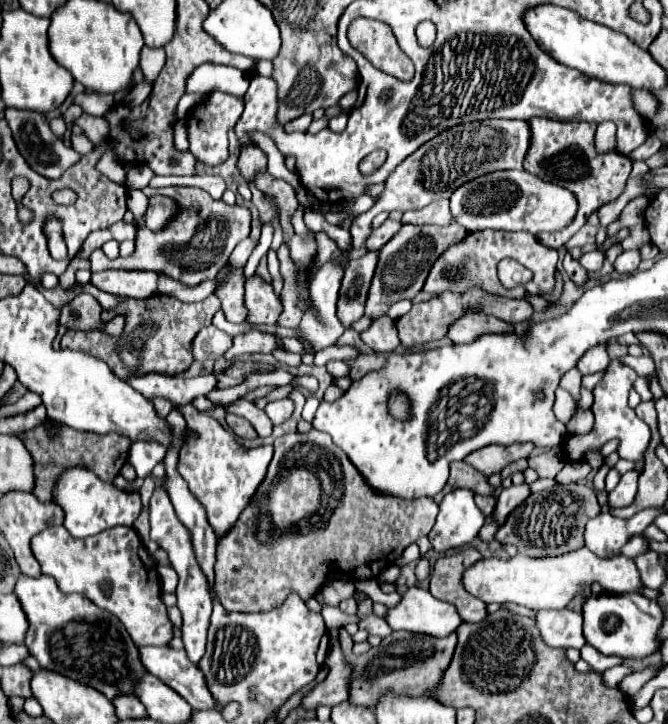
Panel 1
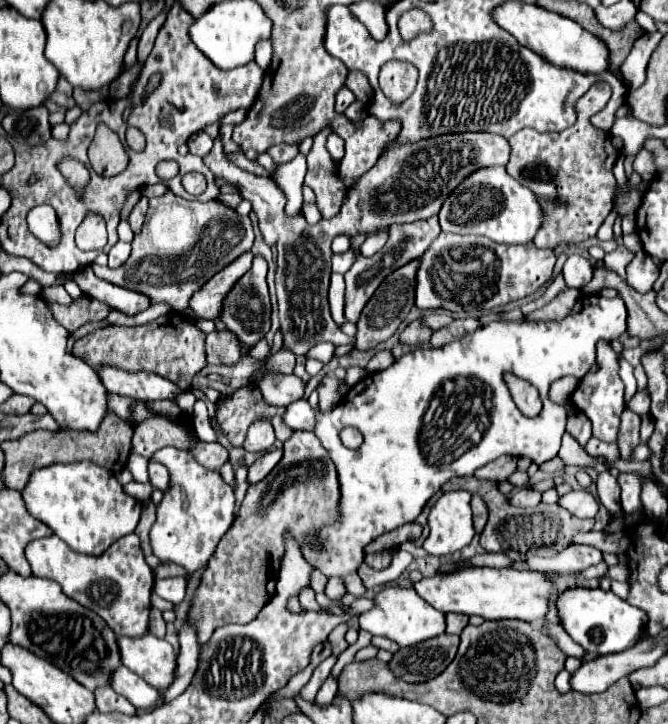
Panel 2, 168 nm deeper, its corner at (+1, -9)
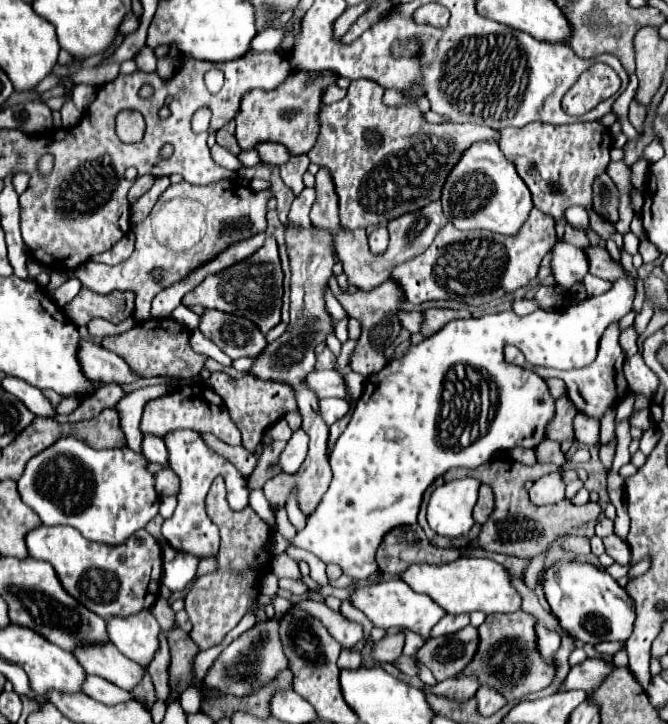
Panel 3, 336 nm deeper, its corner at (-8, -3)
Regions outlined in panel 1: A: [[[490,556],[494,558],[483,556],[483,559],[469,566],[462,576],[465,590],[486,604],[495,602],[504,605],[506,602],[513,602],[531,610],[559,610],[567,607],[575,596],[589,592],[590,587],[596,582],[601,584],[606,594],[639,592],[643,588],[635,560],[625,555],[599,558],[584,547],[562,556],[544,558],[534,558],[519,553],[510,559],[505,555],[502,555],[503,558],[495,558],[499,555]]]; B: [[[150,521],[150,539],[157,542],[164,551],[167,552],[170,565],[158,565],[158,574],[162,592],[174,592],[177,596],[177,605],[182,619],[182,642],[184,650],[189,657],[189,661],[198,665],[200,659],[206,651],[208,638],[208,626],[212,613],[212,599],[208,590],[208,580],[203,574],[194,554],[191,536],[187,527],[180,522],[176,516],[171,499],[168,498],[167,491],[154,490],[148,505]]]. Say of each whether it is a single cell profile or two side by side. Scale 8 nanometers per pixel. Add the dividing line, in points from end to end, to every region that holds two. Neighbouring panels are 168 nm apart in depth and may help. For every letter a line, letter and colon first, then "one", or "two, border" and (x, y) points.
A: one
B: two, border (170, 564), (177, 577), (175, 592)

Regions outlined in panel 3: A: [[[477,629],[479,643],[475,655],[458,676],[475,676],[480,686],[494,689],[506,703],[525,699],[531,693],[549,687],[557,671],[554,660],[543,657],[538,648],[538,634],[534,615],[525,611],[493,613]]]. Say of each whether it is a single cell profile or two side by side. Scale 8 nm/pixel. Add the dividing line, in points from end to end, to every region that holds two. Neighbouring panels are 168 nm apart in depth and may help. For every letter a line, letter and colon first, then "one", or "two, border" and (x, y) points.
A: one

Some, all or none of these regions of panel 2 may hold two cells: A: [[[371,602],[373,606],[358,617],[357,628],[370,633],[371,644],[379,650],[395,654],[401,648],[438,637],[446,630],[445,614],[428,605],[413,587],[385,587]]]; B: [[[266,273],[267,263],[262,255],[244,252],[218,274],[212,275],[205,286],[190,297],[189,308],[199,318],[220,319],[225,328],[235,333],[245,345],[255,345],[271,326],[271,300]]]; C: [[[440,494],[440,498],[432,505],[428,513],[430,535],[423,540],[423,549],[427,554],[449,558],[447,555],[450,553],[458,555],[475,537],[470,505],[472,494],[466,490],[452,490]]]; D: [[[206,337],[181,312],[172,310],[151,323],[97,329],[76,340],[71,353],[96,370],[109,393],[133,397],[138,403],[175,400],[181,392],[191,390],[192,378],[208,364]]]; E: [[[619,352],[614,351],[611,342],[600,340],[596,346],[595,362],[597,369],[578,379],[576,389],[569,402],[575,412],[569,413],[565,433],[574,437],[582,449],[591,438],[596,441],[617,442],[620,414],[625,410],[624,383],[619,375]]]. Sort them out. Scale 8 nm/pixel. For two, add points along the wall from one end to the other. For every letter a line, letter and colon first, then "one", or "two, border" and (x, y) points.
A: two, border (372, 636), (386, 636), (394, 640), (401, 647)
B: two, border (255, 254), (249, 268), (233, 283), (221, 301), (219, 318)
C: one
D: two, border (96, 370), (102, 364), (107, 364), (131, 371), (153, 372), (170, 380), (181, 391)
E: two, border (576, 411), (579, 411), (590, 422), (590, 430), (593, 437)

